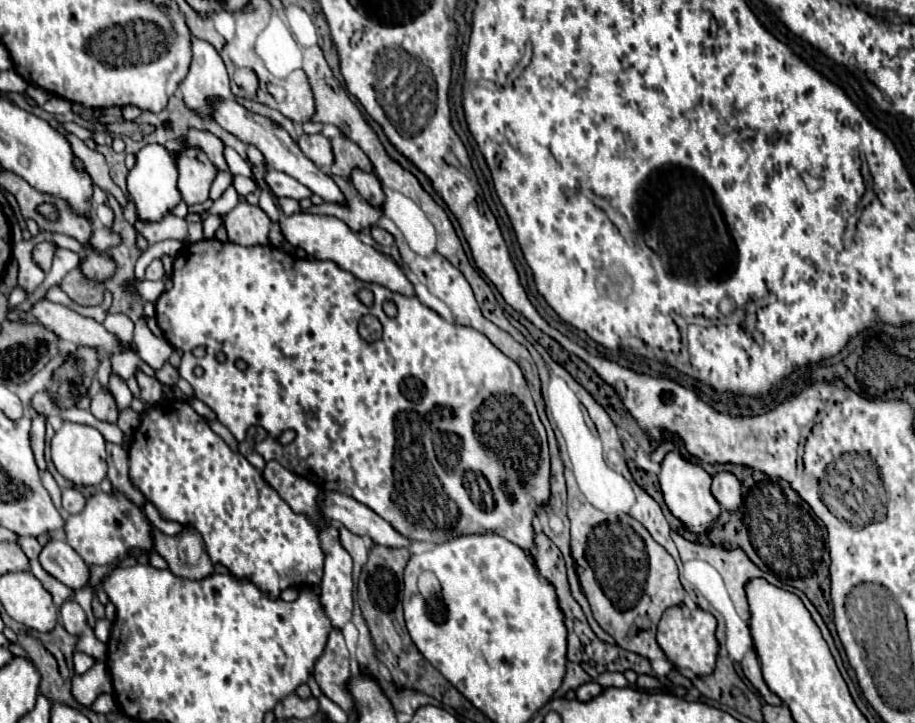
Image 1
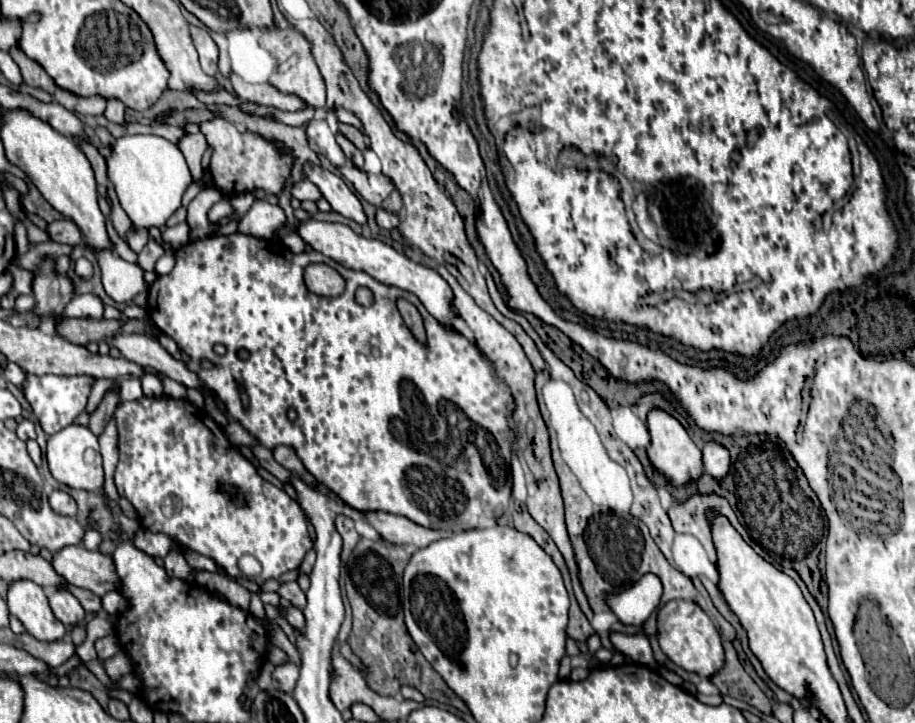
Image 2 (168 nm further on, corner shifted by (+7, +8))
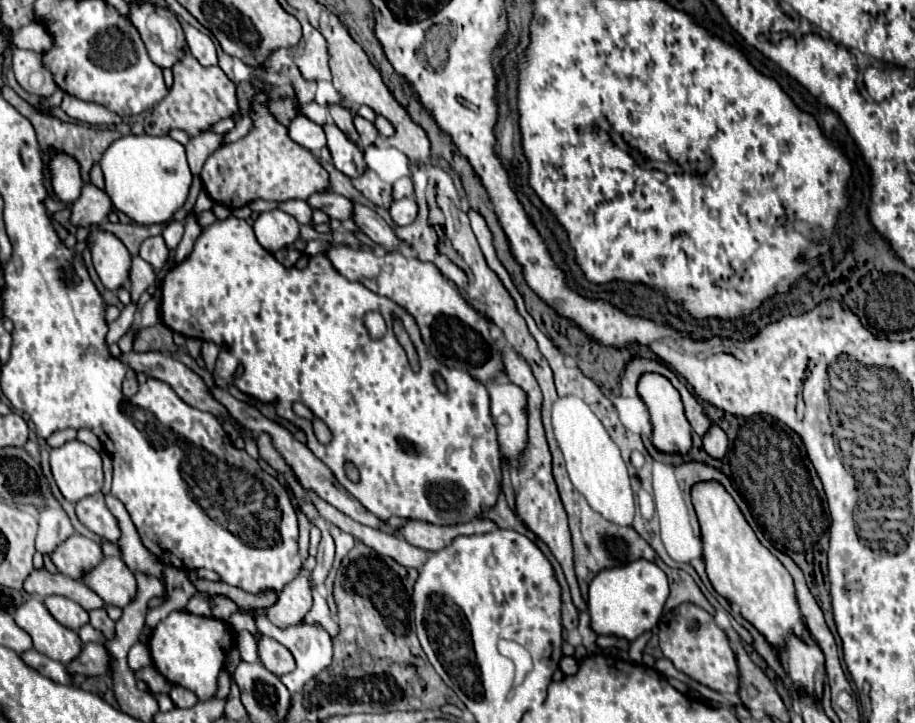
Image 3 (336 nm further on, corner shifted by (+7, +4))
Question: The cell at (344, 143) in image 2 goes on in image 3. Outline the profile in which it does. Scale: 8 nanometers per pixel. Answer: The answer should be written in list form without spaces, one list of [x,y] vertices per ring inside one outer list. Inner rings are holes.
[[[336,103],[336,105],[330,107],[330,117],[332,117],[332,121],[336,123],[336,127],[338,127],[354,145],[358,145],[358,133],[356,133],[356,129],[354,129],[354,125],[352,125],[352,113],[350,113],[342,103]]]

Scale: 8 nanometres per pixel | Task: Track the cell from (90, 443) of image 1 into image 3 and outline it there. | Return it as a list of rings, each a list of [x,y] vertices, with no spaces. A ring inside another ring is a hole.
[[[78,439],[50,451],[50,469],[60,493],[72,503],[94,495],[104,483],[98,451]]]

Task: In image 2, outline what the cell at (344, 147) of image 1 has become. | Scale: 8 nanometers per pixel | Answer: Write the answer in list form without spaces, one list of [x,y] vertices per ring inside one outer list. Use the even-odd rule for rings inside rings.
[[[340,123],[340,127],[338,127],[360,151],[364,151],[366,149],[366,137],[364,137],[364,133],[362,131],[358,131],[356,127],[352,127],[352,125],[344,125],[344,123]]]

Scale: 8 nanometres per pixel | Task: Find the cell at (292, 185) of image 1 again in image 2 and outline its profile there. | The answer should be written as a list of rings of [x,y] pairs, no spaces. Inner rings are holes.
[[[300,181],[300,183],[294,183],[292,185],[292,195],[298,199],[298,201],[318,201],[318,199],[322,199],[322,193],[320,193],[320,189],[314,185],[314,183],[310,183],[310,181]]]

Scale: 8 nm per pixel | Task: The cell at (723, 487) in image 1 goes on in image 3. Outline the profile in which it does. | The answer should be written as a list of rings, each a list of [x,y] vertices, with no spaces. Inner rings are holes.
[[[712,425],[712,427],[708,429],[708,433],[702,437],[702,441],[704,441],[704,451],[706,451],[712,459],[722,459],[722,457],[726,455],[726,451],[728,451],[728,437],[726,437],[726,433],[724,433],[720,427],[716,427],[716,425]]]

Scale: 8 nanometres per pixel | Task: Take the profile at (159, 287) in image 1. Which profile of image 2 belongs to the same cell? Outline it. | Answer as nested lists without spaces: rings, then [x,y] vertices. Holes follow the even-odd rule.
[[[88,244],[85,248],[96,254],[98,265],[102,267],[104,289],[116,303],[129,304],[137,294],[147,290],[147,285],[142,279],[144,271],[136,263],[128,263],[112,251],[92,249]]]

